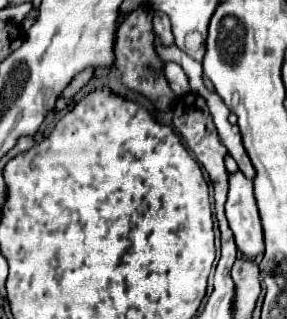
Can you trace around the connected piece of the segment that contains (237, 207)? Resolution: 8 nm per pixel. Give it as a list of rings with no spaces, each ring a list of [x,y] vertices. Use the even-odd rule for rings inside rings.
[[[241,172],[229,176],[225,214],[235,234],[237,250],[249,260],[261,256],[265,250],[265,242],[263,242],[261,218],[253,196],[253,182],[247,180]]]

